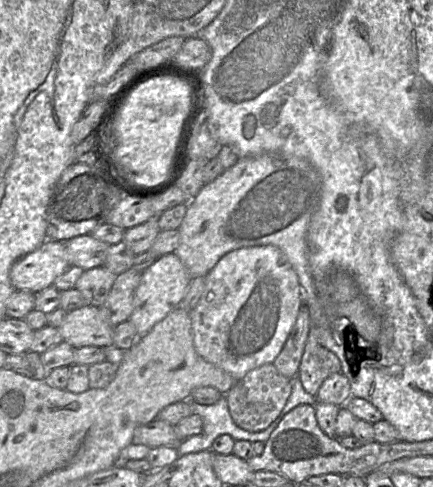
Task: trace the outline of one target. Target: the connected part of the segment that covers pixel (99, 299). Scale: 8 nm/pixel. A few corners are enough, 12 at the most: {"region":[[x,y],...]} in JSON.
{"region":[[105,267],[83,271],[74,288],[100,307],[116,277]]}

